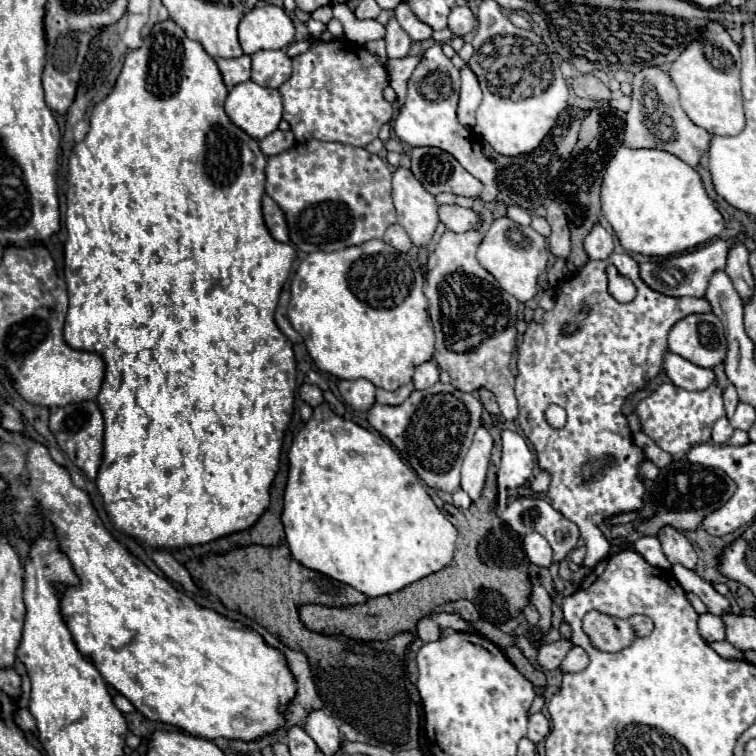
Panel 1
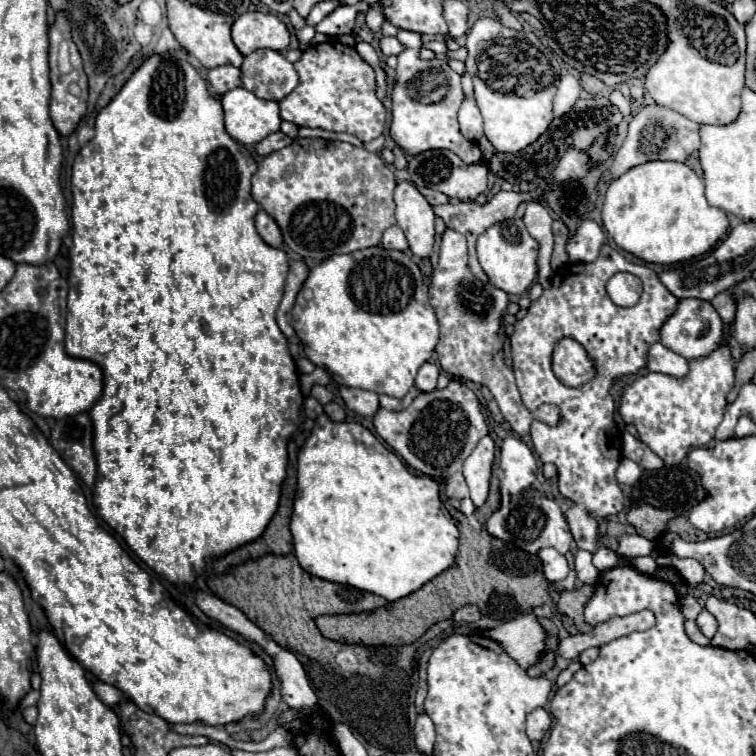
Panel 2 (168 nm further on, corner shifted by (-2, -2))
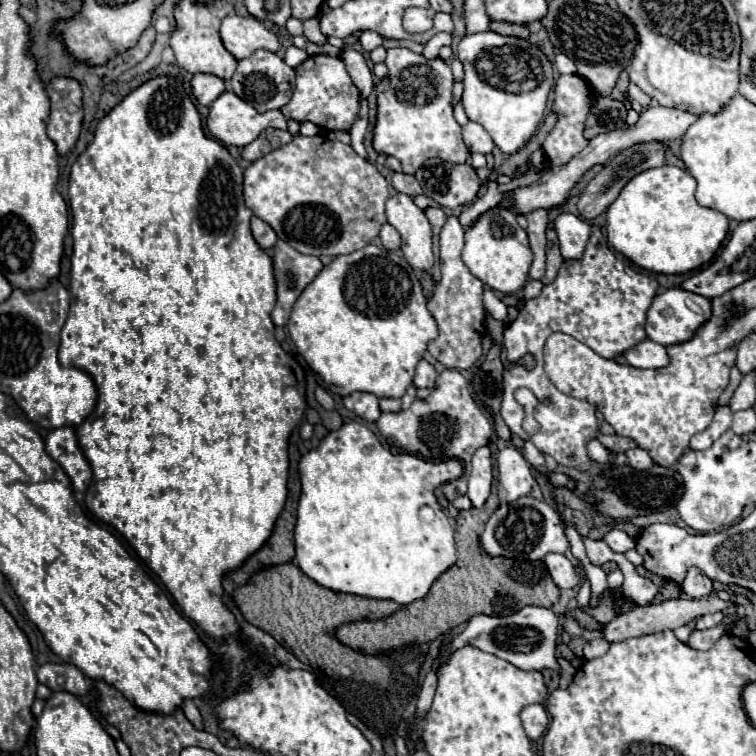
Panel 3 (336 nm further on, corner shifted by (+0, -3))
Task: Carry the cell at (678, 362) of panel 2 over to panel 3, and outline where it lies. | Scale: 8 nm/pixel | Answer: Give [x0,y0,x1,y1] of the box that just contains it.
[624,340,668,368]

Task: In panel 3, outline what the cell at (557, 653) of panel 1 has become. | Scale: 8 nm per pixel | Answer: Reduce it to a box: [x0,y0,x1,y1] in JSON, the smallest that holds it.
[604,594,736,642]

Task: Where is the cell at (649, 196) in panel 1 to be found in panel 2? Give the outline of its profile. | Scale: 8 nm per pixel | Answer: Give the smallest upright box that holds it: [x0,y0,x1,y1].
[602,161,728,265]

